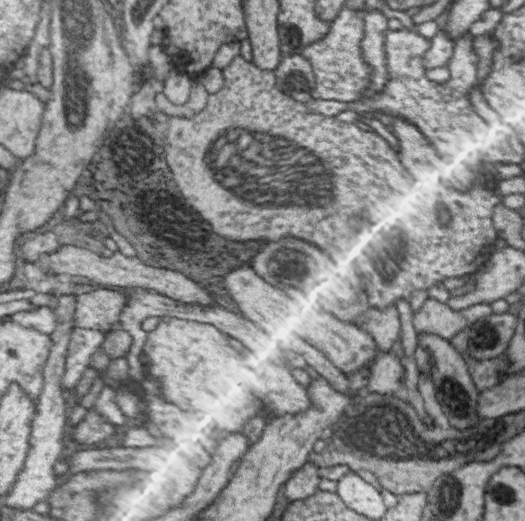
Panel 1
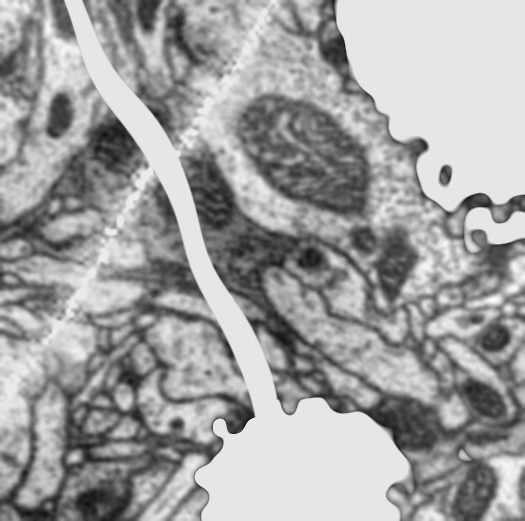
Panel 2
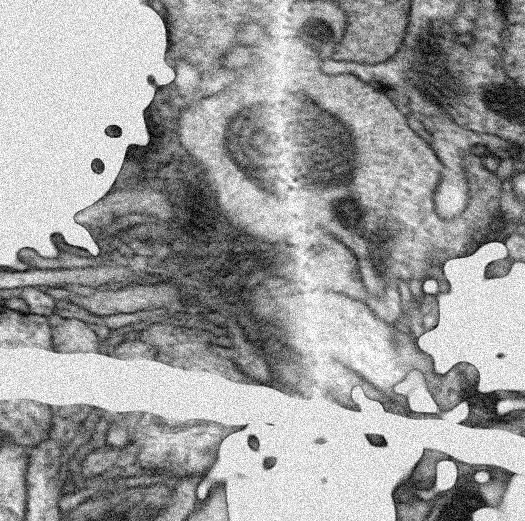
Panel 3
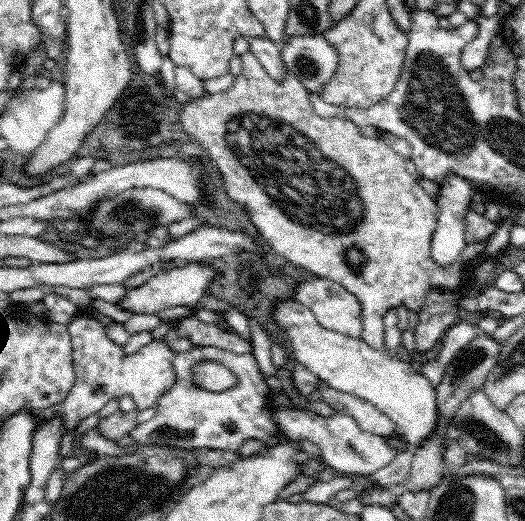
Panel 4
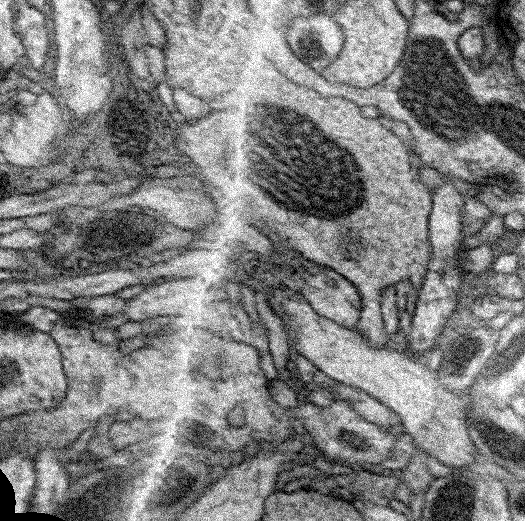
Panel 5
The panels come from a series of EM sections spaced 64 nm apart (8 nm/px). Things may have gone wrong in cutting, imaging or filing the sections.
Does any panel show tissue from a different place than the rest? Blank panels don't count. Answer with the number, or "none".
none

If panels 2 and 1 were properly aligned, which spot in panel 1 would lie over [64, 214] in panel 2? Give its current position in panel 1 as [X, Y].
[81, 208]

